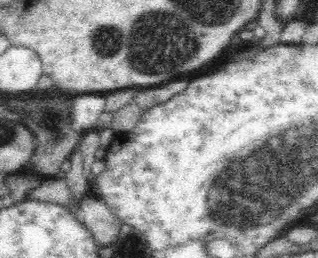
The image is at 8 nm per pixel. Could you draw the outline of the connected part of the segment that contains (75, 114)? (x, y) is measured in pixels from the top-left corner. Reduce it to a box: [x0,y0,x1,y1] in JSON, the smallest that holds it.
[71,93,106,132]

